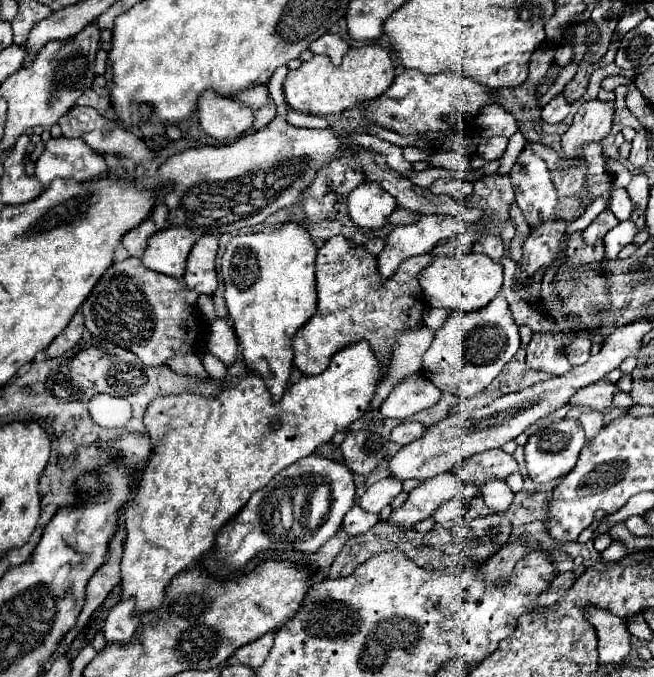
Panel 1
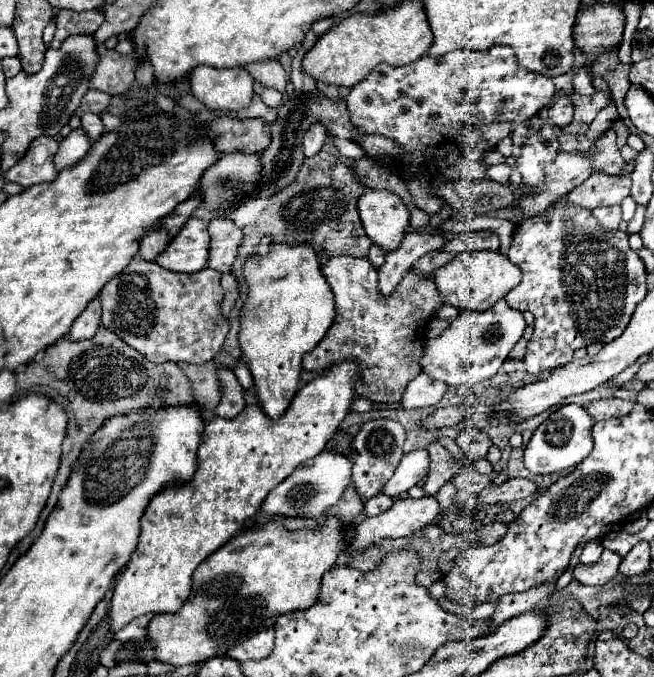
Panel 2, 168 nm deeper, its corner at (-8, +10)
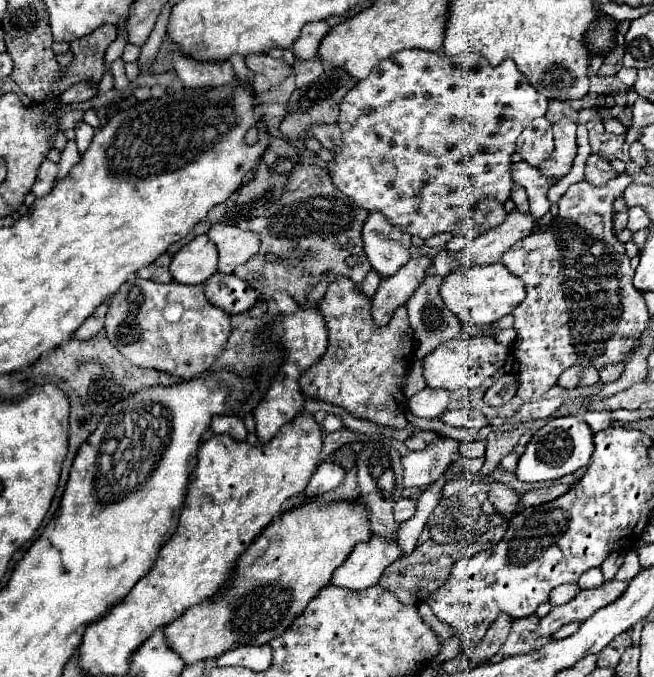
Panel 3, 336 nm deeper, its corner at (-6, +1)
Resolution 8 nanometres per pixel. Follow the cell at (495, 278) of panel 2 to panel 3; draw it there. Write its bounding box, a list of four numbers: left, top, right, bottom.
[440,264,524,326]

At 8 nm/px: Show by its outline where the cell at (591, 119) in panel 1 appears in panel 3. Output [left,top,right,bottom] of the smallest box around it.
[468,208,536,264]

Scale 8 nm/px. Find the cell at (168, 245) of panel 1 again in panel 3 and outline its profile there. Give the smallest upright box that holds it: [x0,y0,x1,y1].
[170,234,216,284]

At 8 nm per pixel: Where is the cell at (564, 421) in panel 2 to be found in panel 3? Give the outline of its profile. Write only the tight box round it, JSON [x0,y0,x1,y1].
[516,416,594,482]

